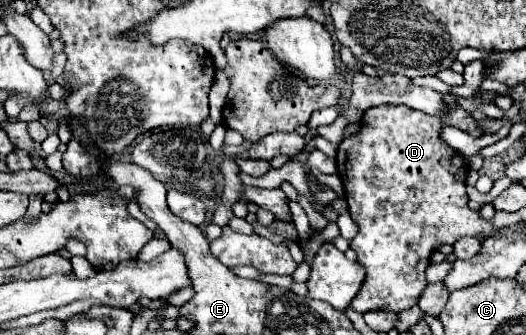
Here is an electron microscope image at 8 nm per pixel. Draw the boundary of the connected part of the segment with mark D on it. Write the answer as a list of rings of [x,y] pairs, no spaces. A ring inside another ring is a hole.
[[[378,105],[364,111],[358,133],[342,139],[342,143],[338,145],[336,163],[338,163],[338,175],[344,181],[350,215],[358,223],[358,235],[350,241],[350,247],[356,251],[358,261],[362,265],[348,261],[342,251],[338,251],[334,245],[324,243],[312,263],[310,279],[306,281],[310,299],[326,301],[338,311],[344,311],[350,305],[358,313],[376,311],[376,309],[392,309],[400,313],[416,305],[424,287],[428,285],[424,271],[436,247],[444,243],[454,243],[458,241],[458,237],[474,237],[480,233],[492,237],[496,233],[492,221],[484,221],[476,211],[468,207],[468,195],[466,195],[468,161],[440,137],[440,131],[448,125],[460,131],[468,131],[470,135],[476,137],[484,135],[484,131],[478,125],[478,121],[474,121],[474,117],[462,107],[454,109],[444,107],[442,113],[446,115],[446,119],[426,115],[406,105]]]

